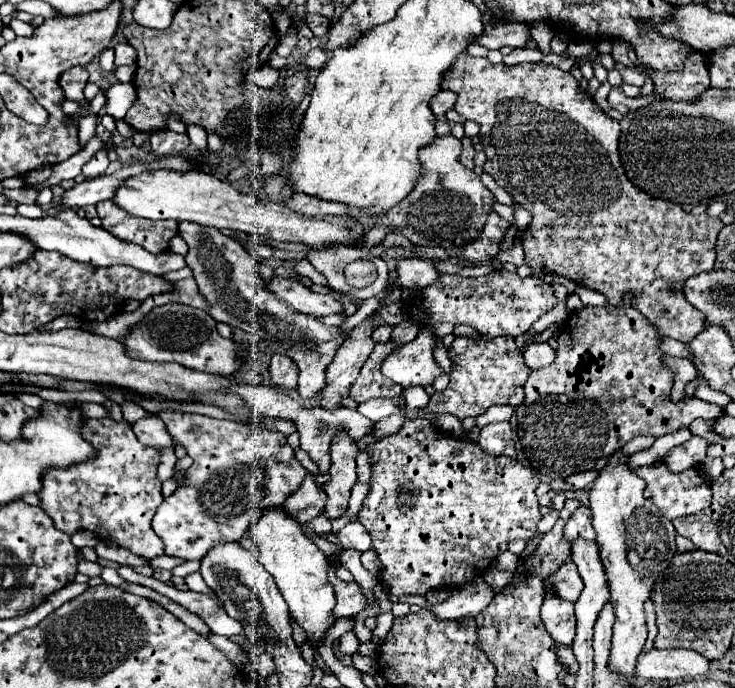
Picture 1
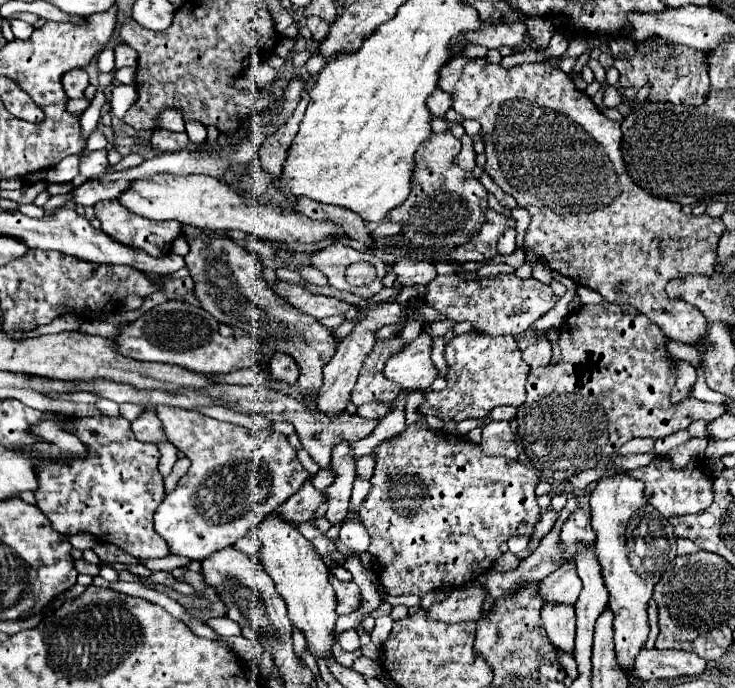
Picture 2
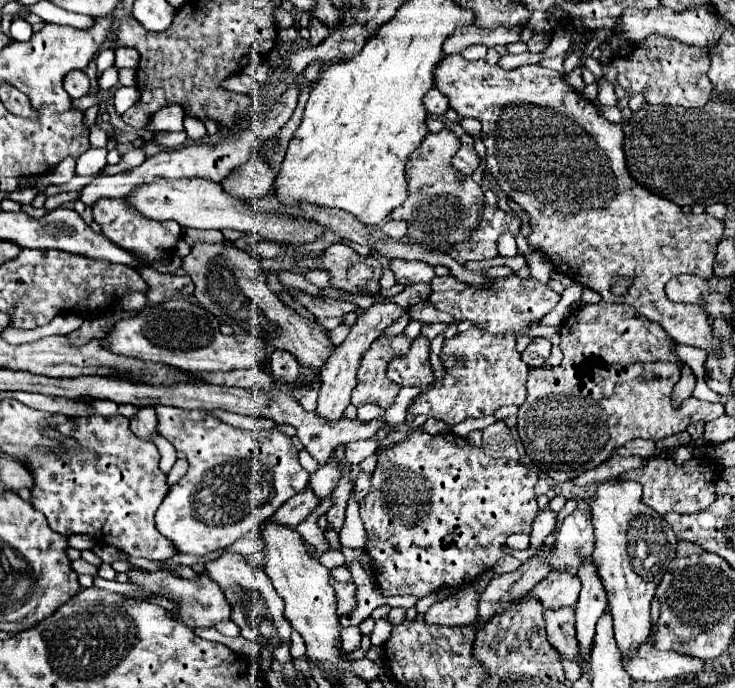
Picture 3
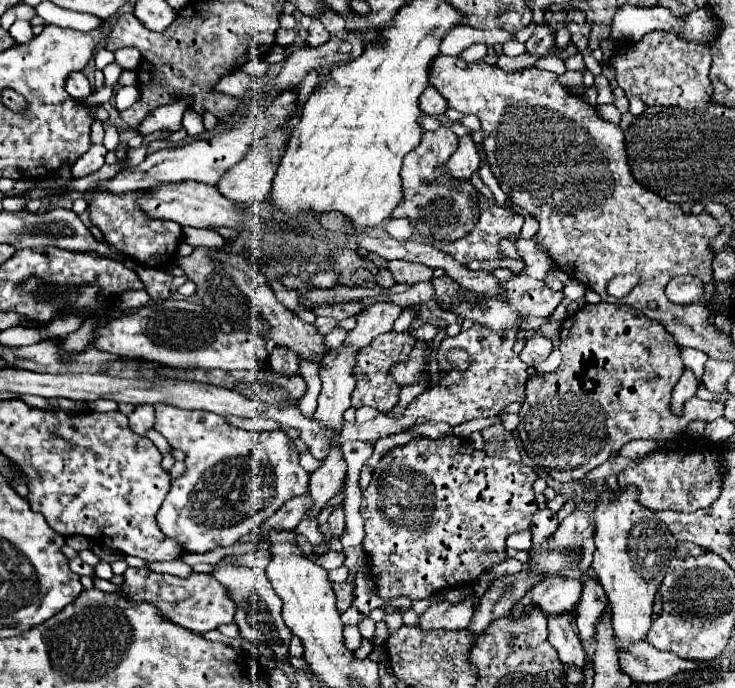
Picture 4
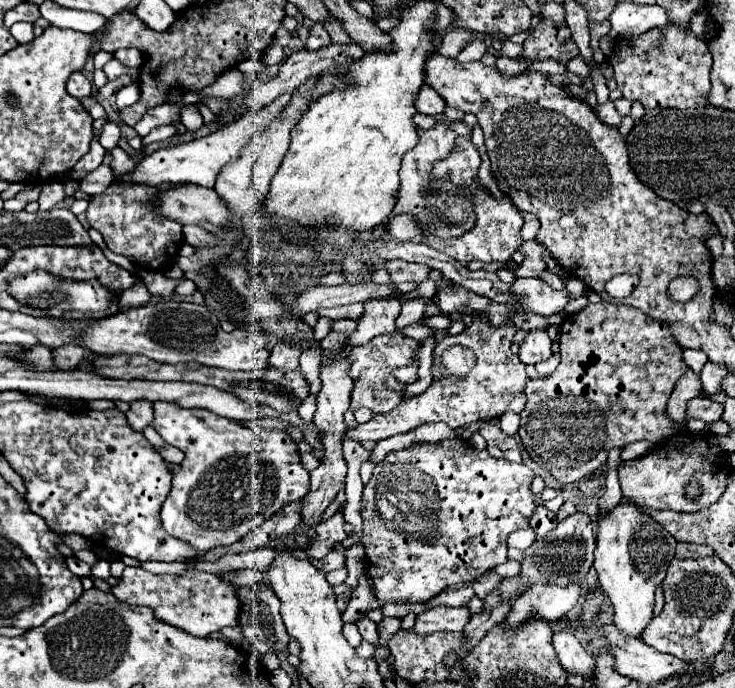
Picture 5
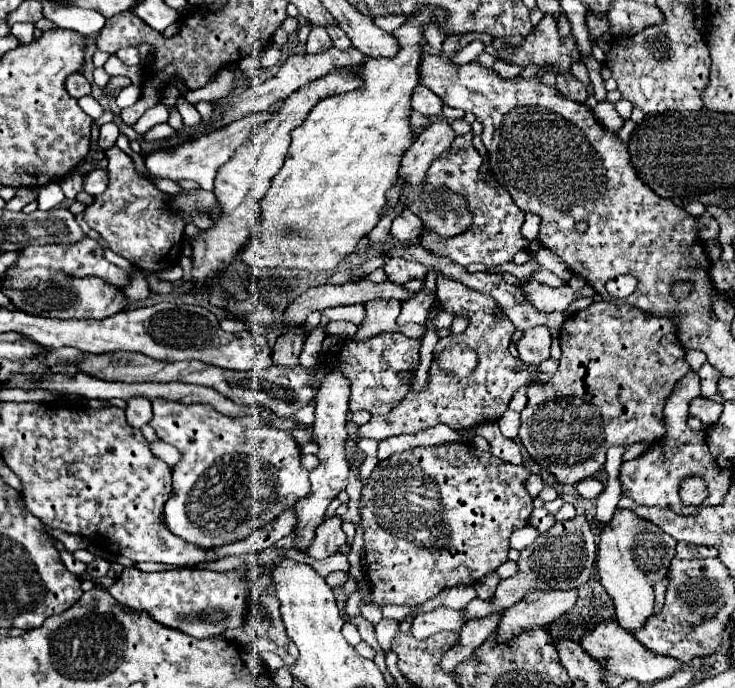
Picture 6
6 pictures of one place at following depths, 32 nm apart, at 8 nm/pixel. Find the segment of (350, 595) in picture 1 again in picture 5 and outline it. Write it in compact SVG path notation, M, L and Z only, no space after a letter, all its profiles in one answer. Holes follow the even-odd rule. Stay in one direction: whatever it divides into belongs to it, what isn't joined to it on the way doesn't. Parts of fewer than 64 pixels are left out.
M340 584L340 586L334 586L334 594L336 594L336 600L338 600L340 612L344 612L344 608L348 606L348 600L350 600L350 590L344 584Z

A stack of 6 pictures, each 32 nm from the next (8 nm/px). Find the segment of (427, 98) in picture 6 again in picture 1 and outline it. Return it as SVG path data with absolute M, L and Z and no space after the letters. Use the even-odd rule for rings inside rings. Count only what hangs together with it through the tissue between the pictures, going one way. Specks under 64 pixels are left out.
M440 90L436 96L432 96L430 100L430 108L434 112L436 118L442 118L456 102L456 94L454 92L446 92L446 90Z

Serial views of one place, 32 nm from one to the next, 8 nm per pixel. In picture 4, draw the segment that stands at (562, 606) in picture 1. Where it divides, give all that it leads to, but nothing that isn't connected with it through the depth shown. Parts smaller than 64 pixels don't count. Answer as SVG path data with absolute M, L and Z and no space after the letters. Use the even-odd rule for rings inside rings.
M568 612L560 616L548 616L548 630L550 630L550 644L556 648L558 658L566 666L574 666L586 670L592 662L572 628L572 616Z

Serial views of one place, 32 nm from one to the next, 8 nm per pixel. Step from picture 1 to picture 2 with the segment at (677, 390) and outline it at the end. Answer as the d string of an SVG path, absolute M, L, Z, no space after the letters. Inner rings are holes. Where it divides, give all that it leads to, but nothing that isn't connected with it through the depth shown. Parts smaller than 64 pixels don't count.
M676 360L676 370L678 370L678 380L672 388L672 402L674 404L678 404L682 398L688 398L694 388L694 382L696 382L696 370L688 362Z

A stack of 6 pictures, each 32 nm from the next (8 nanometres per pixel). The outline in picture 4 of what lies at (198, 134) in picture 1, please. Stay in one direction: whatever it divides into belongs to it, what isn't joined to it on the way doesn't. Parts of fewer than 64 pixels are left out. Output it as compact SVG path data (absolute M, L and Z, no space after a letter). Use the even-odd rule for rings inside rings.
M192 108L184 110L184 122L182 126L186 128L186 132L190 136L198 136L200 132L204 132L204 124L202 124L202 116L198 112L192 112Z

